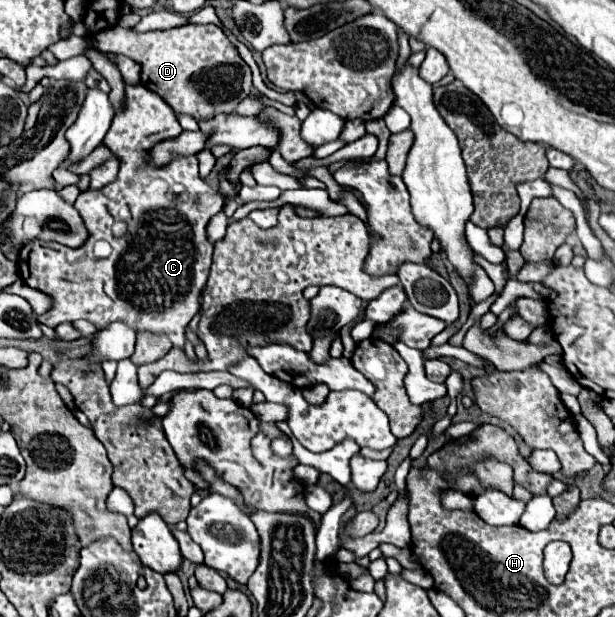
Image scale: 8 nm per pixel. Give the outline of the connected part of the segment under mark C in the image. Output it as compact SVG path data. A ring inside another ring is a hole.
M124 86L124 104L116 112L114 122L104 138L104 146L114 150L116 158L120 160L120 174L114 182L106 184L100 190L86 190L80 192L76 200L76 210L82 214L84 224L90 232L88 242L72 250L68 246L62 246L58 242L44 242L34 240L20 250L18 258L18 272L26 286L48 292L52 298L52 308L38 316L36 320L40 324L46 324L50 328L56 328L62 322L76 322L76 320L90 320L96 324L96 328L106 328L114 320L122 320L134 330L150 330L158 334L168 334L174 346L184 346L186 336L184 330L198 312L198 300L200 292L206 286L210 264L212 264L212 250L206 236L206 226L214 214L218 214L224 206L224 198L216 194L212 188L206 186L206 182L198 176L198 160L196 156L182 156L172 160L166 166L154 166L146 162L146 154L150 148L166 138L176 138L176 134L182 132L182 126L172 114L172 108L162 102L162 98L144 88L138 86ZM152 176L162 178L162 182L148 182ZM96 240L106 240L112 246L112 254L108 258L96 258L92 248Z

